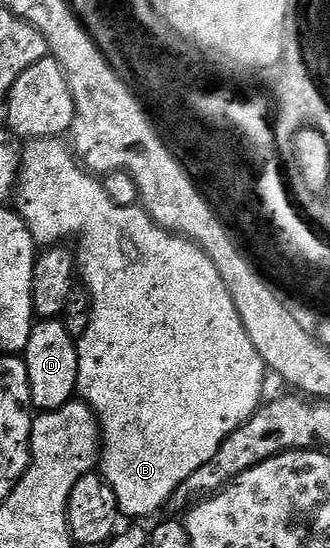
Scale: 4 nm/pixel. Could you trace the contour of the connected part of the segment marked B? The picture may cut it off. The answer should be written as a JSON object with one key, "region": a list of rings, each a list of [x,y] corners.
{"region":[[[51,138],[48,140],[32,140],[25,146],[26,149],[21,149],[20,152],[20,171],[18,173],[18,183],[16,185],[16,211],[22,220],[28,226],[28,230],[34,235],[34,243],[38,246],[58,246],[63,242],[70,242],[73,236],[78,236],[82,232],[82,237],[78,240],[78,248],[76,247],[76,272],[86,285],[85,291],[90,298],[90,309],[92,310],[92,322],[88,326],[88,330],[84,330],[82,336],[77,337],[76,343],[78,345],[78,391],[77,395],[81,397],[87,406],[94,411],[94,416],[98,420],[98,426],[102,434],[102,451],[100,453],[100,475],[103,480],[106,480],[112,486],[112,490],[116,494],[116,502],[118,503],[118,511],[125,517],[128,516],[150,516],[153,512],[158,512],[161,508],[165,509],[170,502],[170,496],[177,490],[177,488],[186,481],[192,474],[196,474],[196,470],[200,470],[200,466],[204,466],[208,462],[212,462],[212,458],[220,450],[220,446],[227,440],[241,424],[246,423],[255,412],[258,411],[260,405],[263,403],[262,397],[262,383],[268,377],[268,369],[265,362],[260,358],[260,354],[256,354],[256,346],[252,346],[252,338],[248,338],[248,330],[244,330],[244,322],[240,322],[240,314],[236,310],[236,306],[232,302],[232,298],[228,294],[228,290],[224,286],[224,282],[220,278],[220,274],[216,270],[216,266],[212,266],[212,262],[206,256],[198,245],[193,244],[192,241],[187,240],[184,236],[179,236],[173,232],[168,232],[155,222],[154,219],[147,214],[146,209],[141,206],[129,208],[128,206],[116,206],[116,202],[112,202],[112,198],[108,198],[103,181],[97,175],[91,174],[82,167],[77,156],[69,147],[62,145],[63,141],[58,138]]]}

